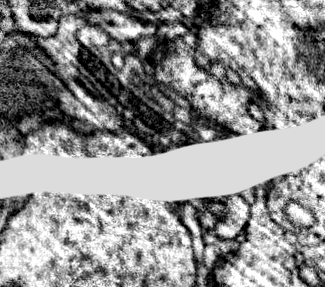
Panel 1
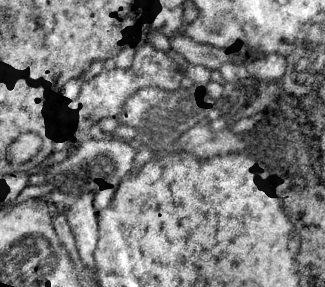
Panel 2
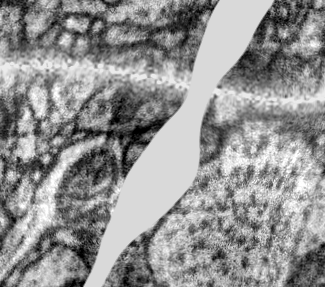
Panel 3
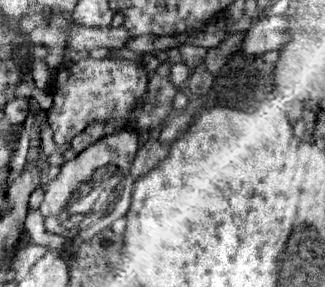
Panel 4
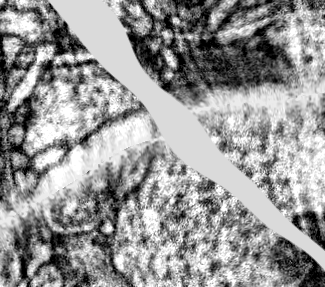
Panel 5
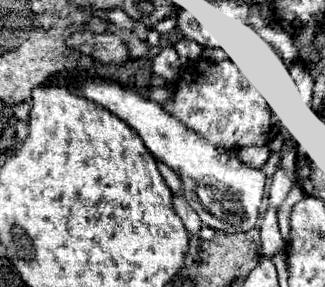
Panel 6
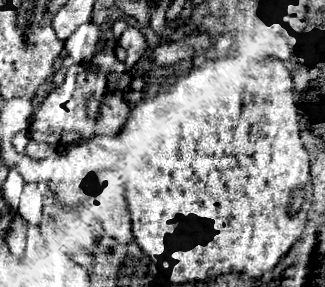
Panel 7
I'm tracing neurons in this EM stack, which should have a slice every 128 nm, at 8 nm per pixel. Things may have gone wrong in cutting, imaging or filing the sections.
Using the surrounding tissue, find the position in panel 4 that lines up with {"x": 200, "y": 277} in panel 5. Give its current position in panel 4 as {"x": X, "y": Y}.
{"x": 217, "y": 255}

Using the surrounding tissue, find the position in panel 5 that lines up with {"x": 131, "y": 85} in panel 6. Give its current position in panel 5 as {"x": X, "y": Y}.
{"x": 180, "y": 65}

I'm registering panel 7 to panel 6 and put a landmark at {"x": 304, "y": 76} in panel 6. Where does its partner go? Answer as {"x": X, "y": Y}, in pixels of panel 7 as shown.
{"x": 25, "y": 98}

